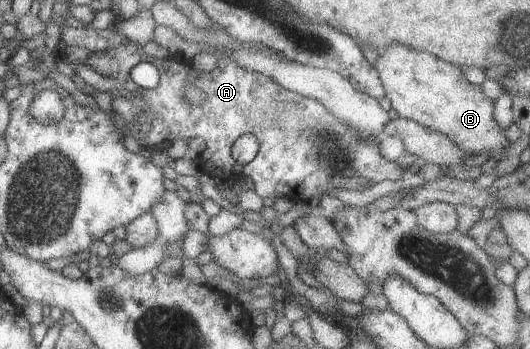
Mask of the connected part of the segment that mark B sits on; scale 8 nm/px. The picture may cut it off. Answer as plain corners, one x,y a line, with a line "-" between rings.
391,43
378,56
374,69
385,97
397,115
446,136
466,156
484,153
498,162
506,159
512,142
494,119
493,101
464,78
458,66
429,53

